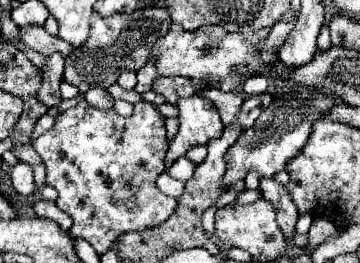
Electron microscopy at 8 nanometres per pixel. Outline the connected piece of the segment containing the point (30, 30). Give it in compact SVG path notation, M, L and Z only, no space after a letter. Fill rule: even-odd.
M27 26L27 28L19 28L19 40L39 52L39 54L45 54L45 56L51 56L53 52L61 52L63 56L69 56L73 52L73 46L67 44L65 40L61 38L55 38L51 36L43 26Z

